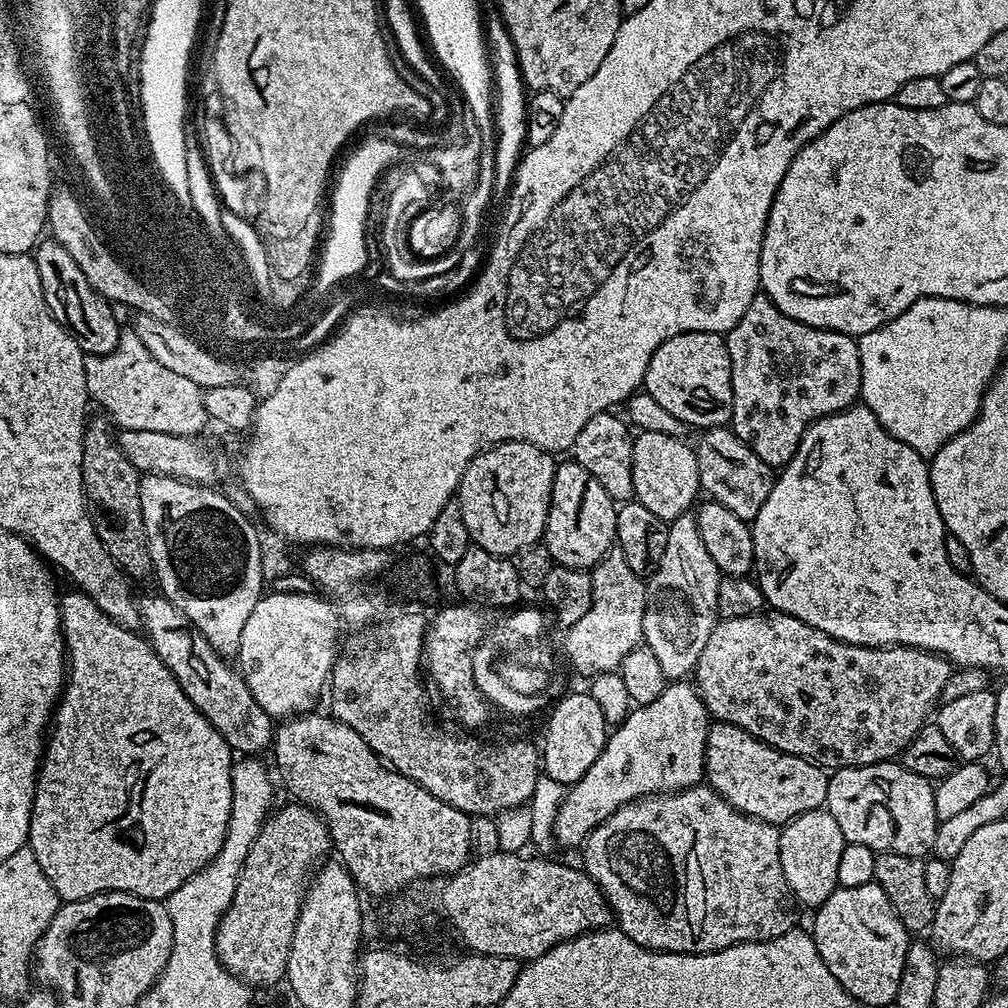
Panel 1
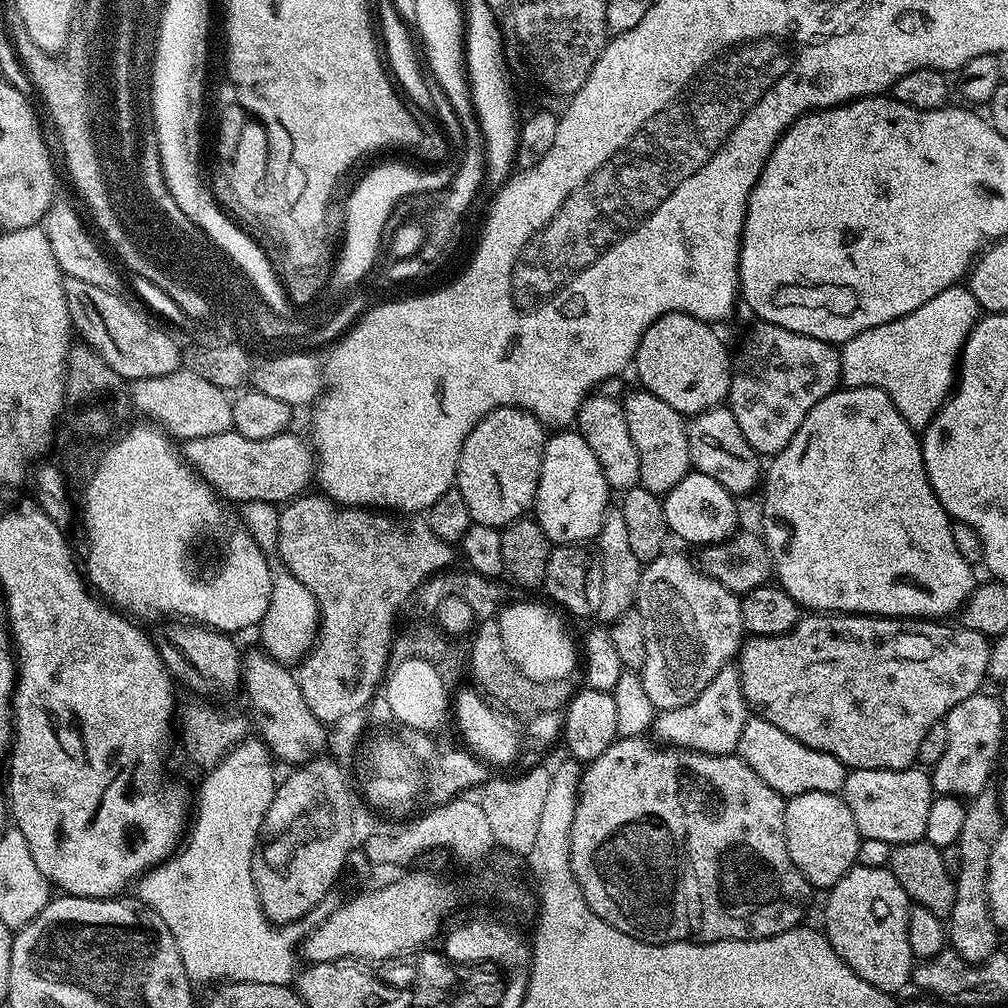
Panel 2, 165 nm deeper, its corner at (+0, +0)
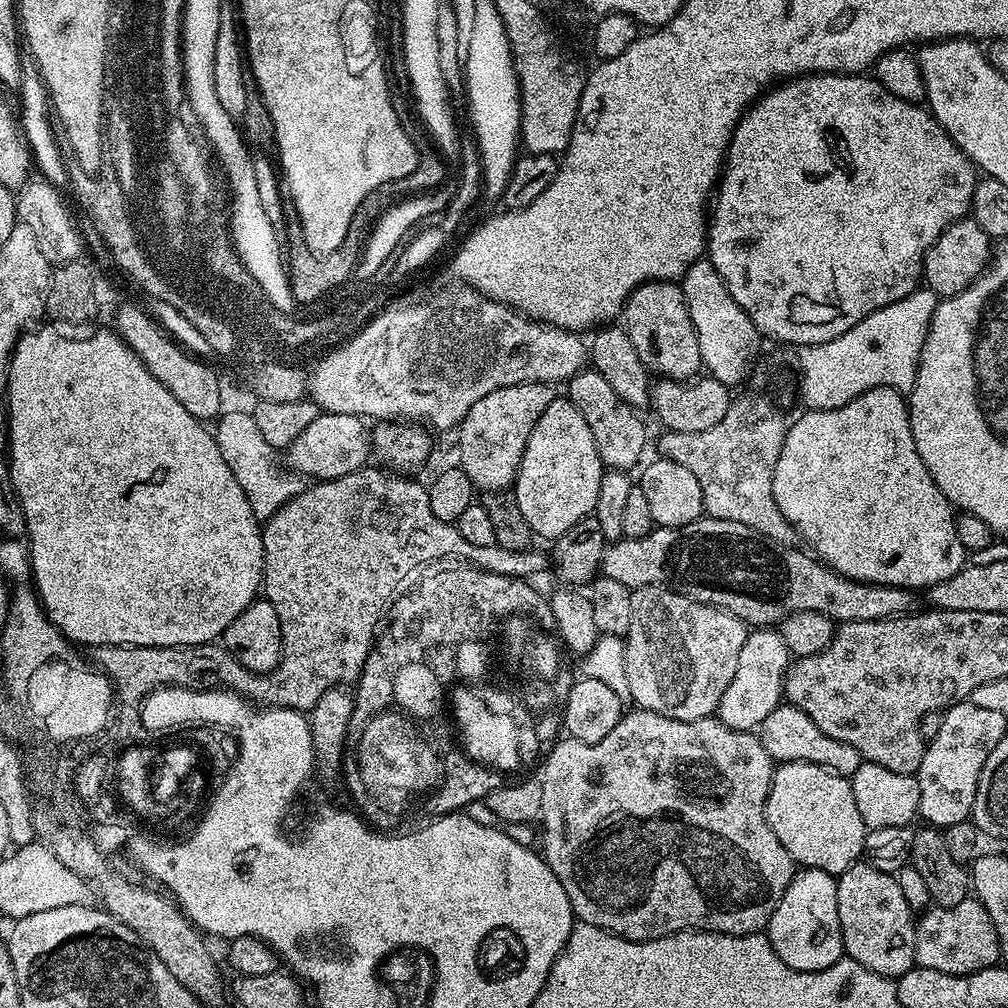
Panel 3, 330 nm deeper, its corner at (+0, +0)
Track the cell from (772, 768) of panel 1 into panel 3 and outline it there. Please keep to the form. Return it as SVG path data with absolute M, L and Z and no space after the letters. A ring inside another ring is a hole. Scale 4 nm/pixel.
M781 702L760 723L758 735L762 746L766 746L766 754L774 762L789 764L790 762L810 762L823 768L831 768L840 776L852 777L862 763L858 750L854 746L846 746L846 742L838 742L838 738L830 738L830 734L822 734L818 726L814 726L814 720L808 714L802 714L787 702Z

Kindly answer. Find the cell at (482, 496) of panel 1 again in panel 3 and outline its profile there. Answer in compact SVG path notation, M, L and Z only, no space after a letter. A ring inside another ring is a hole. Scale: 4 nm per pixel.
M519 384L494 390L470 406L458 426L458 467L464 471L466 478L470 478L476 489L484 494L503 493L515 485L526 442L530 442L530 430L534 430L538 418L546 414L546 406L550 406L557 396L557 389L550 384Z

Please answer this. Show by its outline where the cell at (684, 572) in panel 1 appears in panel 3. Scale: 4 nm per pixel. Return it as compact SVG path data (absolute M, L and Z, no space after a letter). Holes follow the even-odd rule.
M651 584L650 586L633 588L632 597L630 598L630 610L634 610L634 618L630 618L630 630L626 637L624 653L626 654L627 685L630 686L630 694L632 695L631 703L637 709L662 714L671 720L703 720L711 717L722 702L722 694L726 694L726 686L730 686L730 678L734 678L734 670L738 670L738 654L748 637L749 625L726 610L716 608L713 604L703 604L697 600L692 600L675 587L663 584Z

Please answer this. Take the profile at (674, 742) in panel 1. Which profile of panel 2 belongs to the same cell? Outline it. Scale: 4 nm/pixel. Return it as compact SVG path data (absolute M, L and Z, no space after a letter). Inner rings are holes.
M730 663L722 666L718 674L714 674L710 686L706 686L706 690L702 690L694 702L660 712L652 721L650 732L664 746L689 748L711 756L731 756L736 752L738 738L742 736L742 726L746 726L749 715L750 709L744 701L740 685L739 667Z

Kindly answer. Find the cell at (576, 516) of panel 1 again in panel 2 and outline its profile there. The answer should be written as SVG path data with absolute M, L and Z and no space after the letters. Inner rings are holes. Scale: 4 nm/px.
M576 430L553 431L544 442L542 470L538 478L534 505L534 519L548 535L551 543L556 546L561 544L584 546L595 541L596 535L602 530L602 518L610 507L608 496L610 497L610 489L602 474L602 466L598 466L598 458L594 458L594 450L586 446L586 438L582 438Z

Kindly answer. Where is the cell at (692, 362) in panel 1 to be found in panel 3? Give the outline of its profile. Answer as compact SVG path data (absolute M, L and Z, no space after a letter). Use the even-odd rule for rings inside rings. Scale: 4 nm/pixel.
M651 280L649 284L636 287L624 304L622 327L630 342L634 342L634 350L638 350L638 358L642 358L649 373L665 380L688 382L701 371L698 334L679 283Z

